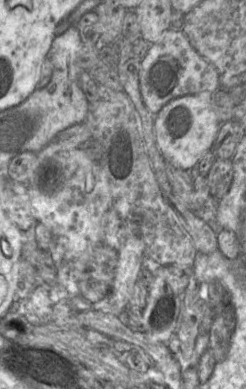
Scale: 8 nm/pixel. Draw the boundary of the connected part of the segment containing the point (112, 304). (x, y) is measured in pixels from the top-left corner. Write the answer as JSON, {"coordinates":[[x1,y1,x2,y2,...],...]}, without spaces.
{"coordinates":[[129,234,118,251,118,261,109,294,99,303,91,303,93,310,101,309,119,316,129,305,135,282,140,277,144,258,144,243,137,234]]}

